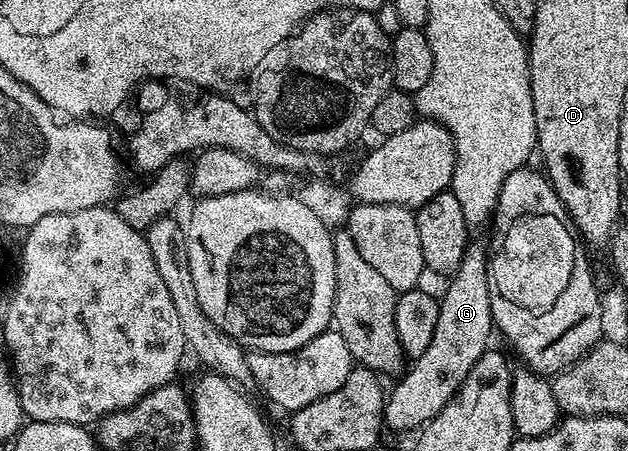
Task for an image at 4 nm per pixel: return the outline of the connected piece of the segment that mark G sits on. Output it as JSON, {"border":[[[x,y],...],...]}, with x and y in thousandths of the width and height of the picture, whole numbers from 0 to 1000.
{"border":[[[758,537],[747,539],[729,599],[712,623],[713,641],[707,656],[699,659],[697,723],[691,723],[691,749],[685,749],[678,785],[661,792],[635,836],[639,843],[626,856],[624,869],[621,860],[616,871],[611,889],[613,951],[650,958],[654,949],[667,953],[683,940],[732,865],[755,803],[779,778],[777,752],[783,736],[787,745],[780,678],[787,641],[780,627],[780,559],[772,543],[771,550]]]}

